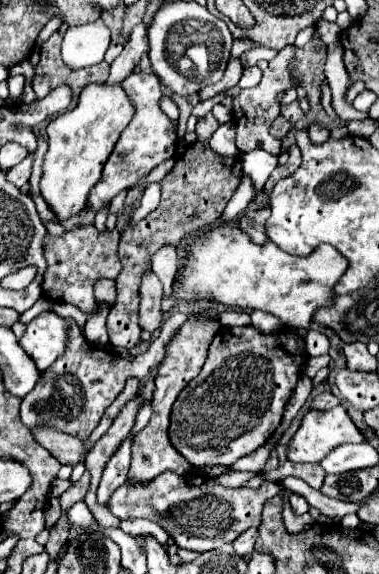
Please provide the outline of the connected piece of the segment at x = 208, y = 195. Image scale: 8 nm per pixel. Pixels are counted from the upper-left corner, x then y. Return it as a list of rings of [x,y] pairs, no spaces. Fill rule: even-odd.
[[[209,112],[207,116],[199,118],[195,134],[197,142],[187,146],[185,152],[177,158],[175,166],[167,172],[167,176],[159,182],[161,186],[161,202],[155,212],[151,212],[145,220],[141,220],[137,226],[125,226],[119,242],[119,258],[121,258],[121,272],[117,276],[117,302],[111,308],[107,316],[107,330],[109,330],[109,342],[117,348],[133,348],[139,342],[139,286],[141,276],[151,270],[151,258],[153,254],[167,246],[177,244],[183,238],[187,238],[191,232],[203,230],[205,226],[213,224],[225,210],[227,202],[235,194],[235,190],[241,184],[243,168],[239,156],[219,156],[211,150],[209,140],[213,132],[217,130],[219,122]]]

